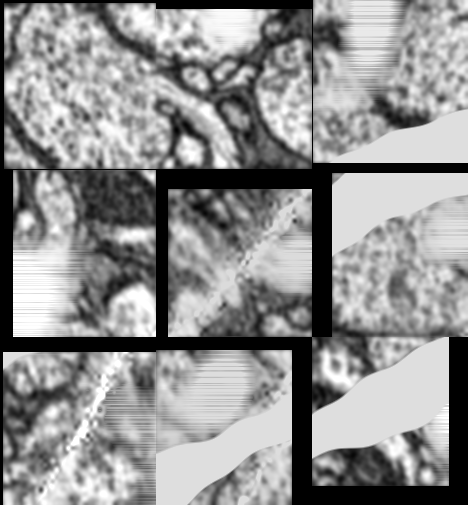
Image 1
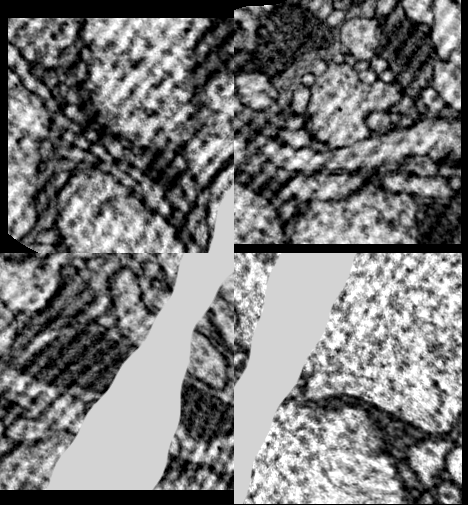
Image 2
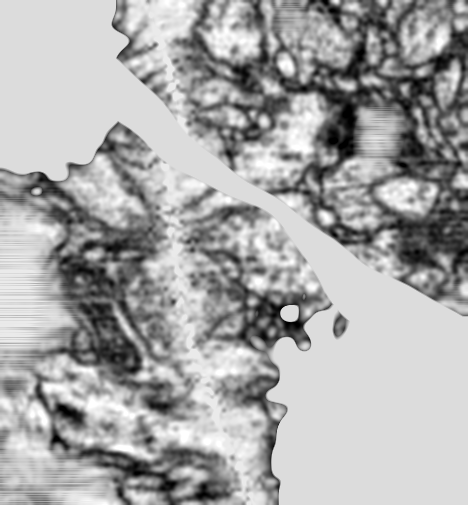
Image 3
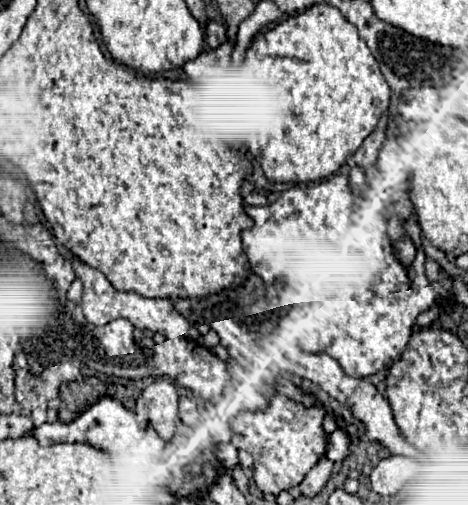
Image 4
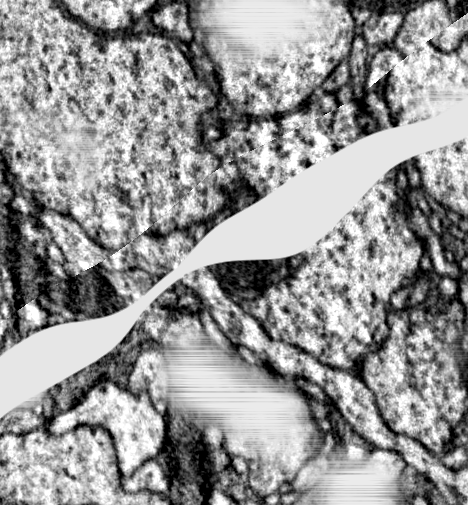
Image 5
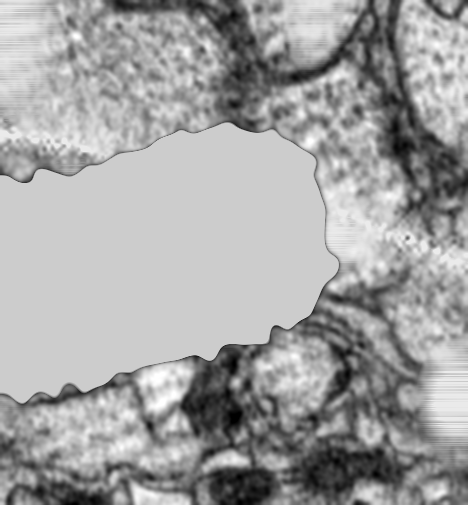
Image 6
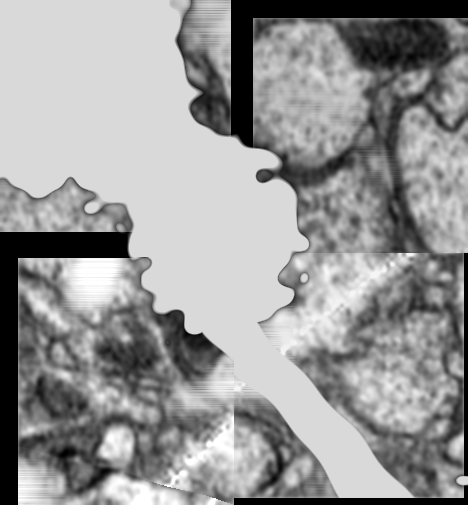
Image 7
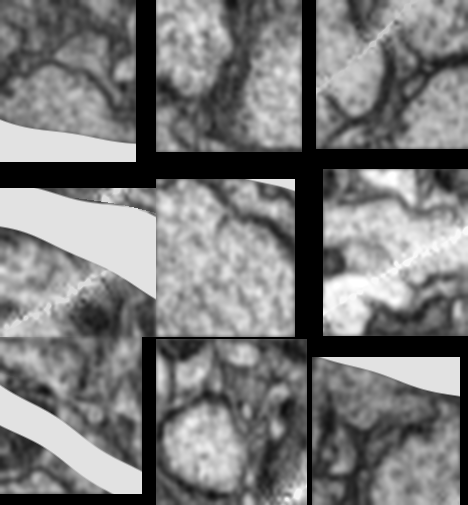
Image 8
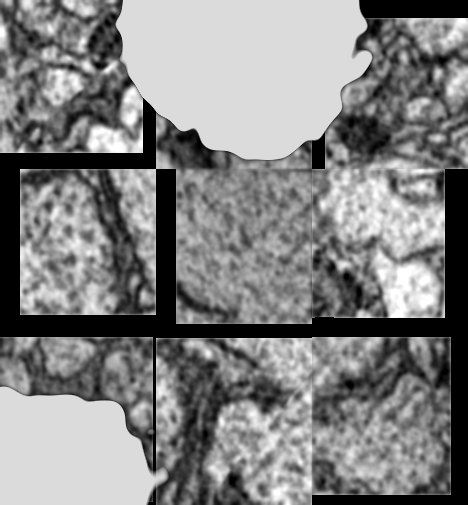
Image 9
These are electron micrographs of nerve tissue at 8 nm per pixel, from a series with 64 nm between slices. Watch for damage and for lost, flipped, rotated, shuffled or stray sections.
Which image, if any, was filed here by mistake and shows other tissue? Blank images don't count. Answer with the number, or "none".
3

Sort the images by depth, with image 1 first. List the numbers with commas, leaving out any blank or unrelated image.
1, 2, 4, 5, 6, 7, 8, 9

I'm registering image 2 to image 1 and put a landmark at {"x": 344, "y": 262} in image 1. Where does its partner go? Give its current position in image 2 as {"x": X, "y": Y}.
{"x": 385, "y": 275}

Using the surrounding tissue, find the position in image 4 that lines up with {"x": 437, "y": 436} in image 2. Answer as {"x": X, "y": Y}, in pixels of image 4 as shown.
{"x": 185, "y": 78}

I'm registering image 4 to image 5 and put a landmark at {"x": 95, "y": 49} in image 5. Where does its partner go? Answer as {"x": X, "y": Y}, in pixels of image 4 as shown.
{"x": 133, "y": 94}

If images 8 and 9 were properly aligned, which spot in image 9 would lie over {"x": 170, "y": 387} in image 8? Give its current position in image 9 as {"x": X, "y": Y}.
{"x": 0, "y": 378}

